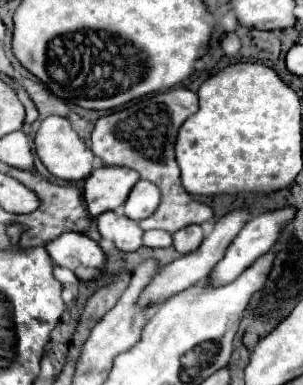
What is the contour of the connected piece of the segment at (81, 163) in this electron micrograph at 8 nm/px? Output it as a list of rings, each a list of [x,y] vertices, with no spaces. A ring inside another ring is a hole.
[[[46,116],[44,120],[40,120],[40,126],[38,126],[38,132],[34,138],[34,152],[42,160],[46,170],[60,180],[68,180],[68,182],[82,180],[82,178],[88,178],[90,172],[94,170],[92,150],[72,130],[70,120],[62,118],[62,116]]]

